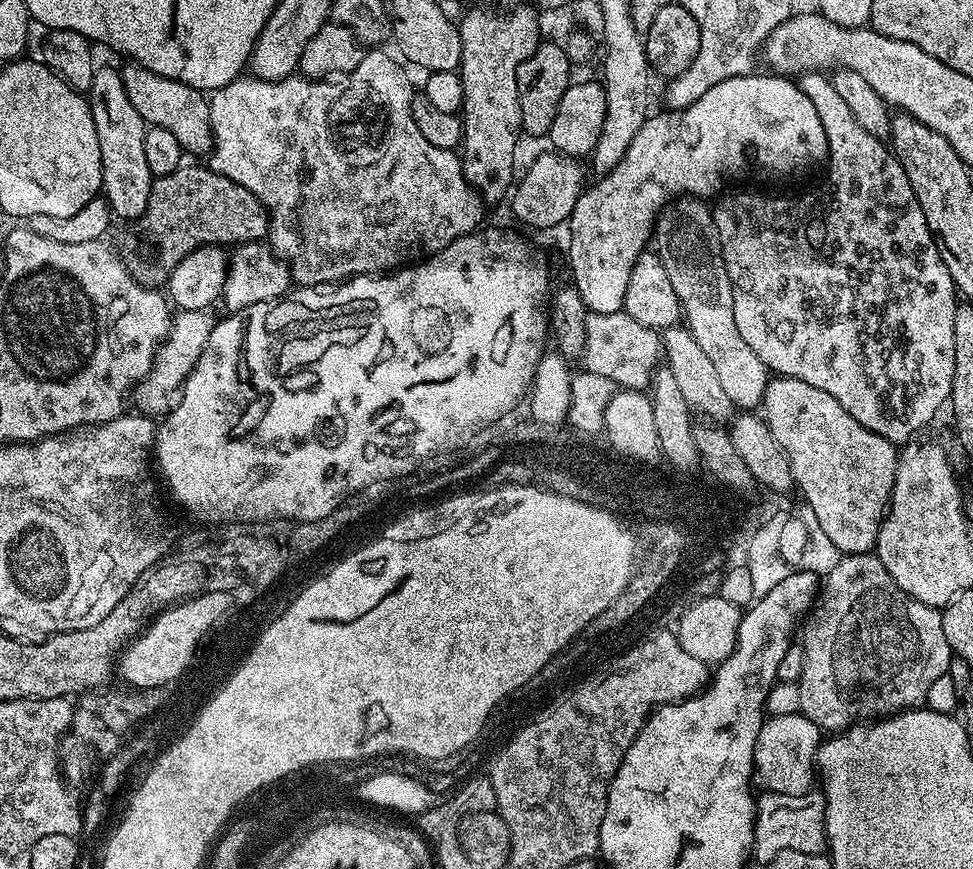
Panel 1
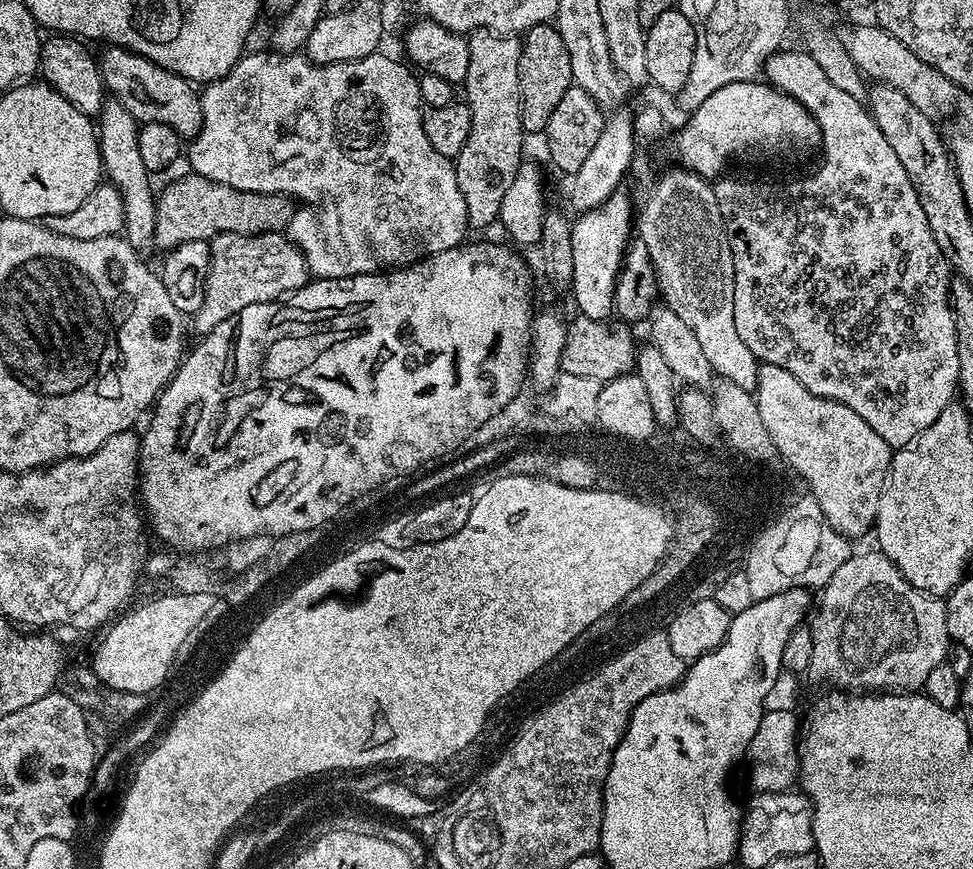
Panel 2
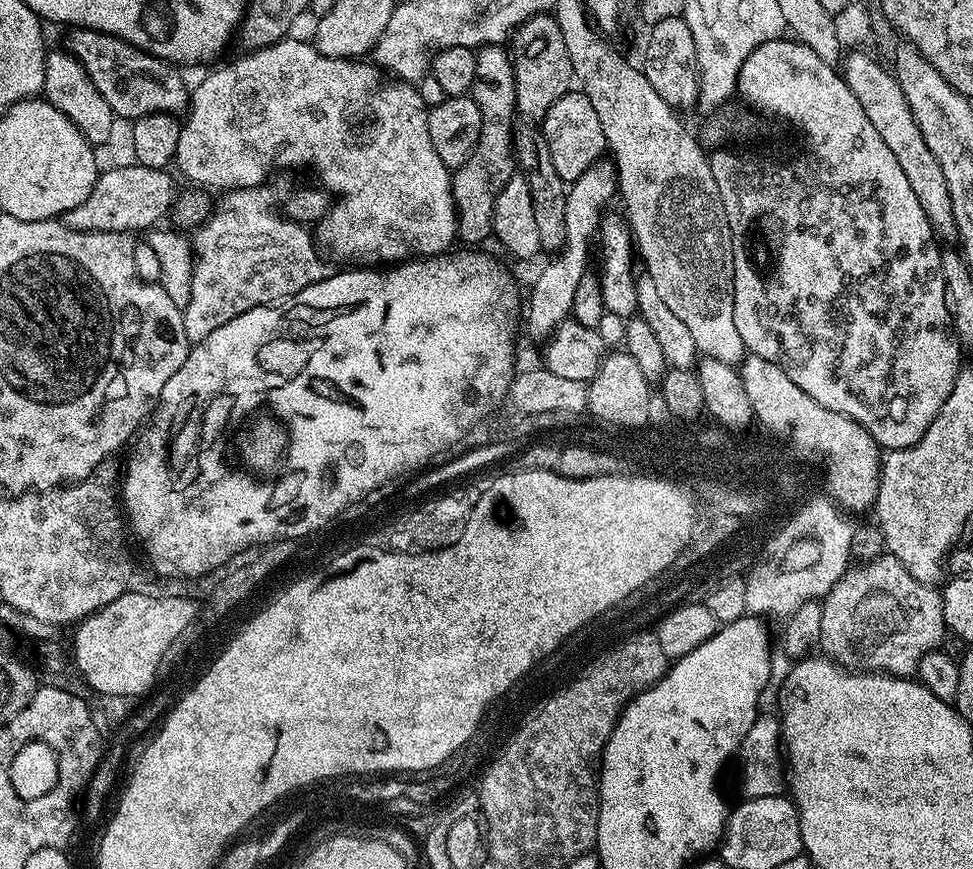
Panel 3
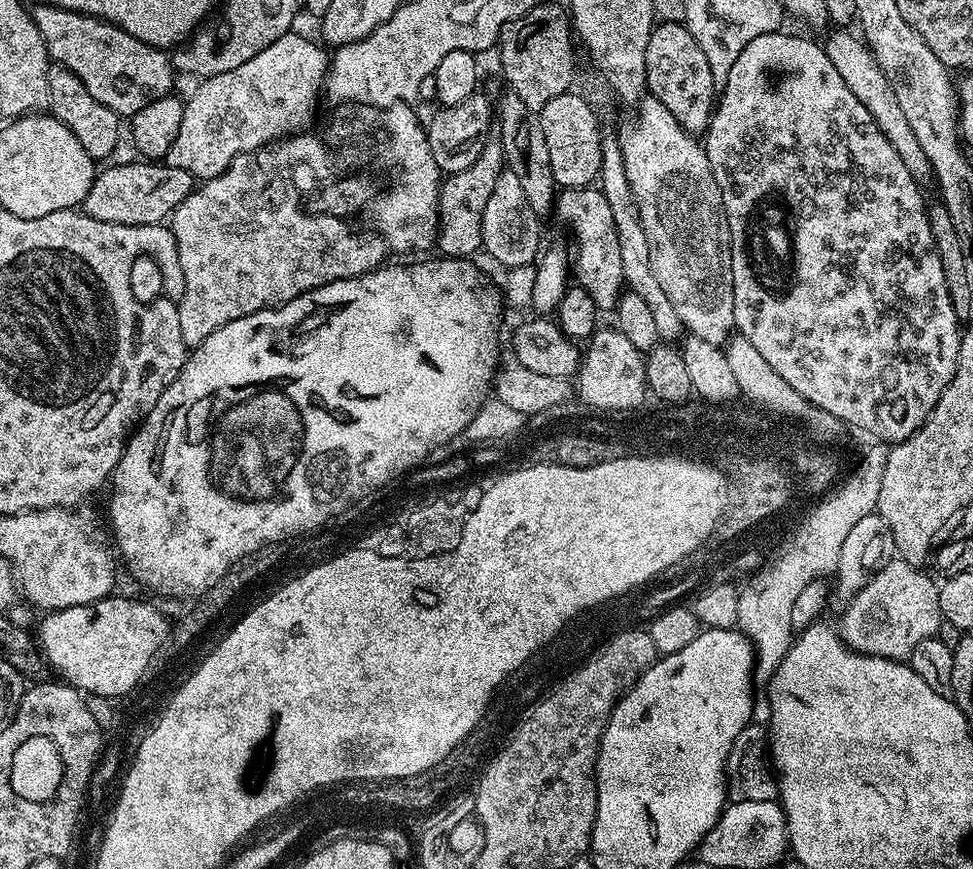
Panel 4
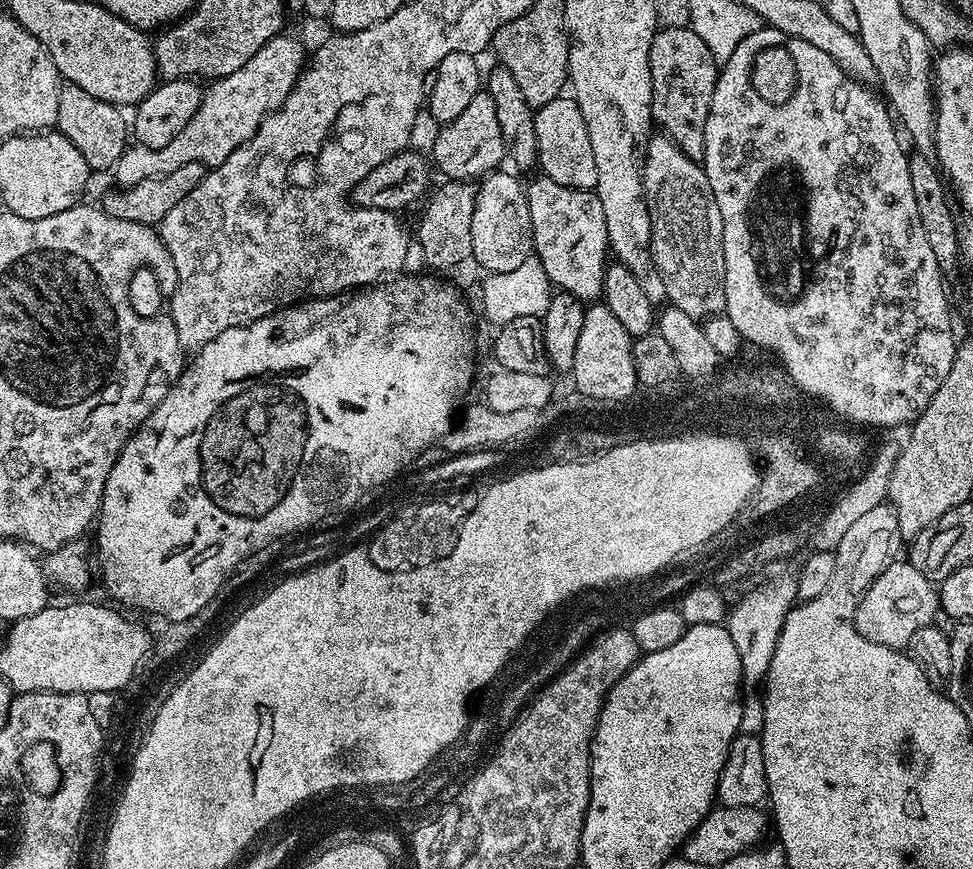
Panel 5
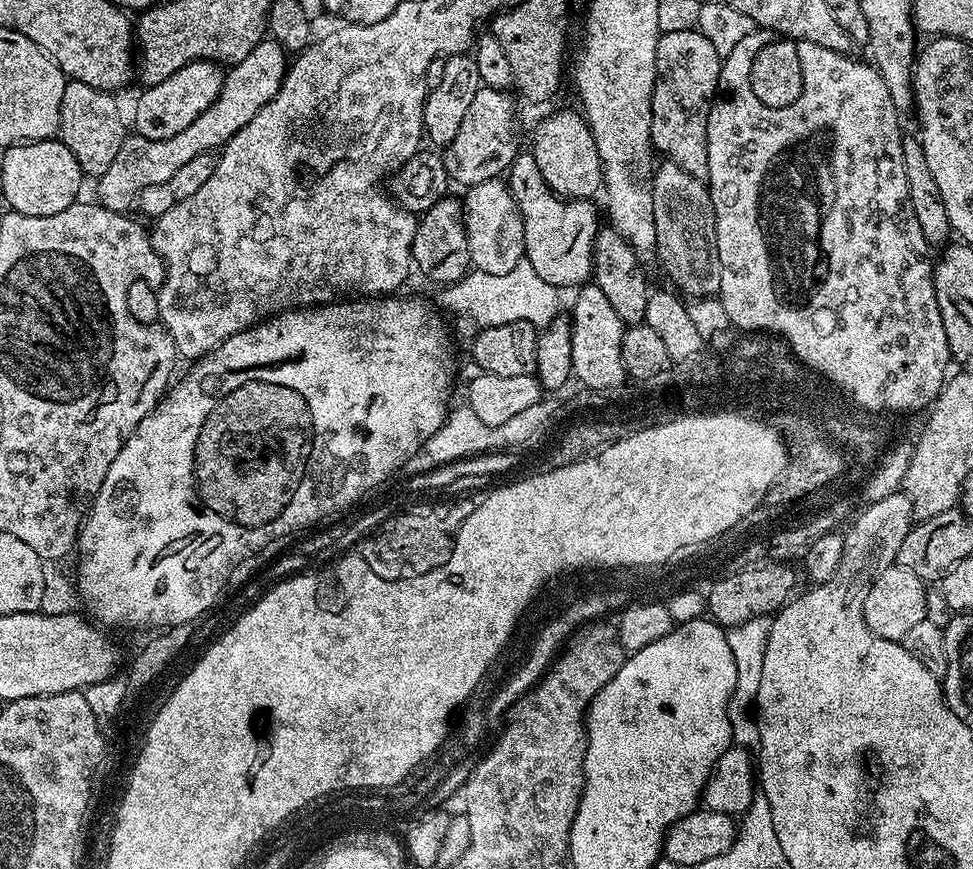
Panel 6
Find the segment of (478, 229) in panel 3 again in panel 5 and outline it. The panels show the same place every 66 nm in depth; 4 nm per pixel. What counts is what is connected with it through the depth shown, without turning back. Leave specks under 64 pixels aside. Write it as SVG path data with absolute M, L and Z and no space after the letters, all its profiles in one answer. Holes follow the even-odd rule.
M444 182L444 185L427 197L428 205L420 218L420 225L414 232L414 240L420 243L420 252L436 274L448 274L451 268L472 260L470 222L474 222L477 185L472 182Z

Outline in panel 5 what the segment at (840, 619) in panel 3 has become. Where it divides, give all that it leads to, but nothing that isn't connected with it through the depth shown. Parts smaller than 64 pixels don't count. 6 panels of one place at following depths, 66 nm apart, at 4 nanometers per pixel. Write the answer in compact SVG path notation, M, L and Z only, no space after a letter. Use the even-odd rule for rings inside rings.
M897 562L890 565L866 590L856 608L854 623L858 634L882 646L907 649L910 638L918 630L929 627L938 611L938 592L933 581L926 579L913 564Z

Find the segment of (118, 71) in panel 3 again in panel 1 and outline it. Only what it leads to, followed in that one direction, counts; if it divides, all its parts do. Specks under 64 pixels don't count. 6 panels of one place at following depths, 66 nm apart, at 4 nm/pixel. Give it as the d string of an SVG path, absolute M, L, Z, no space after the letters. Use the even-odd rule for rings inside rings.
M128 62L125 65L120 77L126 86L126 98L130 98L134 110L142 114L145 125L170 130L170 134L178 138L178 142L189 157L207 157L212 151L209 97L194 86L186 86L186 82L162 78L152 70L146 70L141 64Z

